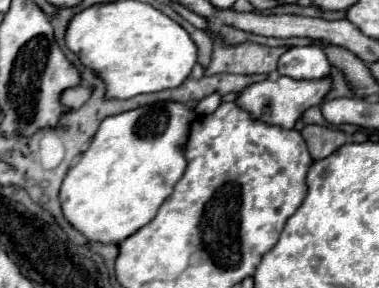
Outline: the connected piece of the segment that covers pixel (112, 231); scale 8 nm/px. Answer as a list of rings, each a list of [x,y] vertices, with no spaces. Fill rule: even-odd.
[[[157,103],[103,119],[89,149],[73,167],[69,167],[63,179],[59,201],[65,219],[89,241],[105,245],[119,245],[147,225],[157,215],[157,209],[171,195],[173,185],[185,171],[187,163],[183,159],[183,143],[187,141],[187,131],[195,117],[197,115],[183,103]]]

